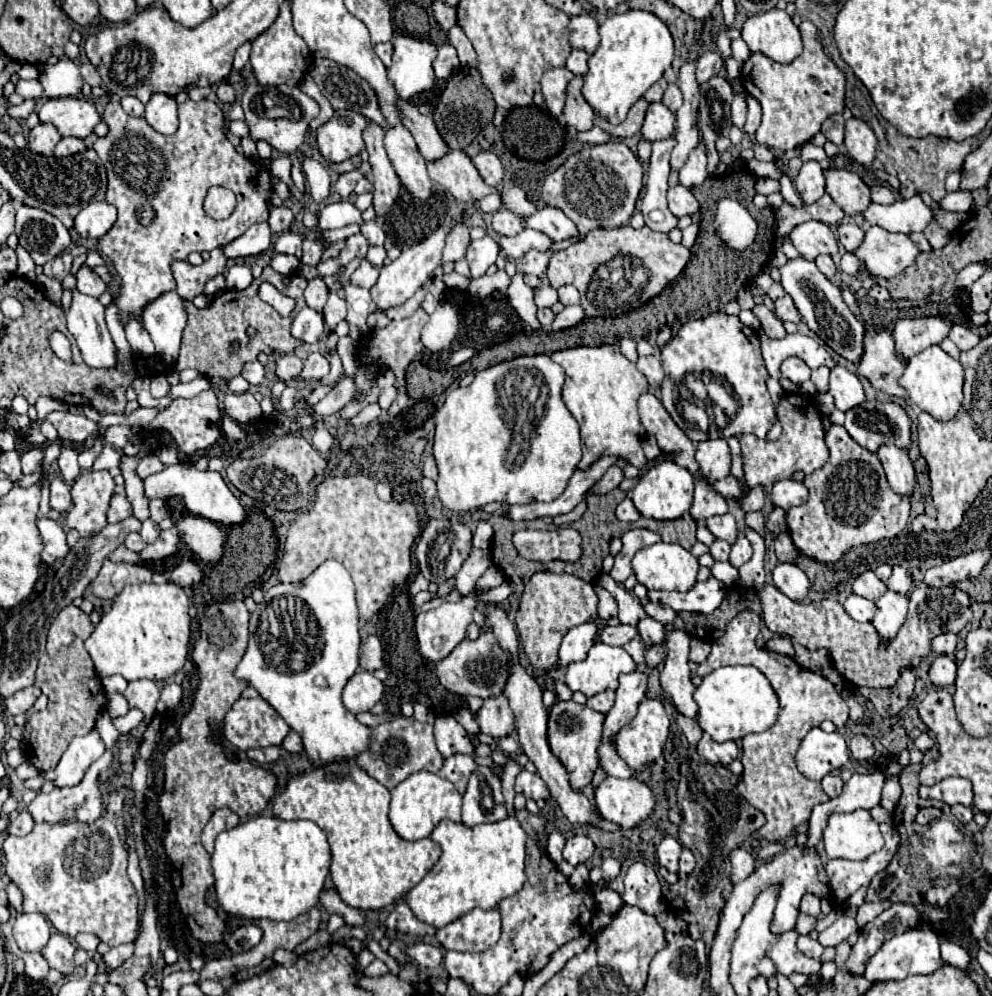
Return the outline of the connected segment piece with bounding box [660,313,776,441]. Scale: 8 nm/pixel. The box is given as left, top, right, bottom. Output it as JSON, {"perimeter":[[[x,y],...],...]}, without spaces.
{"perimeter":[[[712,313],[704,319],[696,319],[696,321],[682,325],[680,331],[662,349],[660,359],[662,359],[662,369],[664,369],[660,401],[662,401],[664,409],[670,413],[670,417],[676,421],[676,425],[692,441],[702,441],[704,431],[700,431],[698,427],[690,427],[686,421],[682,421],[682,407],[678,405],[678,383],[684,381],[684,377],[688,373],[692,373],[696,377],[702,373],[708,373],[712,377],[724,379],[730,385],[730,389],[738,401],[738,413],[724,429],[724,439],[740,435],[740,433],[752,433],[758,439],[764,439],[768,435],[768,431],[772,429],[772,425],[776,423],[774,403],[772,403],[766,383],[764,383],[768,371],[764,367],[764,359],[760,353],[758,335],[756,335],[756,331],[746,333],[746,329],[738,321],[738,317],[732,317],[726,313]]]}

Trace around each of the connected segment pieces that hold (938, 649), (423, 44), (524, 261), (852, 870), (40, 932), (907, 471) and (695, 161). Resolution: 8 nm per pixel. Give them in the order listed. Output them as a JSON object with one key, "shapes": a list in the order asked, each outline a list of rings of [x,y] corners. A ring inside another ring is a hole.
{"shapes":[[[[952,633],[938,635],[938,637],[932,641],[932,651],[934,651],[936,655],[946,655],[946,657],[950,657],[956,665],[962,663],[962,661],[956,657],[956,635],[952,635]]],[[[398,37],[394,41],[394,63],[388,69],[388,79],[402,99],[410,99],[434,85],[432,61],[436,51],[436,45],[414,37]]],[[[577,236],[566,239],[563,243],[552,243],[552,247],[546,249],[544,253],[532,249],[532,251],[528,251],[528,253],[518,261],[518,269],[520,269],[522,273],[532,273],[532,275],[538,275],[538,277],[540,277],[540,275],[548,269],[548,261],[552,259],[554,253],[558,253],[561,249],[564,250],[570,245],[579,243],[582,240],[582,238]]],[[[882,823],[880,831],[884,835],[886,845],[870,855],[864,861],[848,861],[848,859],[832,859],[826,863],[826,873],[830,877],[830,883],[836,891],[836,897],[840,901],[848,899],[852,893],[856,893],[862,885],[868,885],[876,873],[888,867],[892,857],[896,855],[898,849],[898,831],[890,823]]],[[[24,913],[24,915],[16,917],[12,935],[14,935],[20,951],[40,953],[48,943],[50,925],[48,925],[46,917],[40,913]]],[[[882,445],[878,449],[878,457],[884,465],[890,487],[900,495],[910,495],[916,483],[914,467],[908,453],[896,445]]],[[[696,147],[690,153],[684,167],[680,169],[680,183],[684,187],[694,187],[694,185],[700,185],[706,177],[708,177],[708,173],[706,173],[706,153],[702,151],[702,147]]]]}

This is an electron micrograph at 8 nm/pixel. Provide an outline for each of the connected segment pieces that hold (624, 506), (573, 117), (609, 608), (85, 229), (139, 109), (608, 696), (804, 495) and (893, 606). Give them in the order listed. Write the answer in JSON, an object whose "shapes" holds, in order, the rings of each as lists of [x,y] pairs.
{"shapes":[[[[626,497],[626,499],[618,505],[618,509],[616,509],[616,517],[618,517],[620,521],[638,521],[640,513],[638,513],[638,509],[634,507],[634,503]]],[[[576,75],[566,89],[566,105],[564,105],[564,121],[578,131],[588,131],[594,125],[594,111],[584,103],[584,97],[580,95],[580,83],[582,75]]],[[[596,587],[596,593],[600,595],[600,603],[598,603],[598,617],[602,621],[608,621],[610,617],[618,615],[618,607],[616,607],[616,599],[602,587]]],[[[96,201],[90,203],[88,207],[84,207],[78,217],[76,217],[76,231],[82,237],[92,237],[92,239],[100,239],[102,235],[106,235],[112,225],[116,223],[116,207],[108,201]]],[[[124,97],[120,103],[122,103],[122,109],[128,115],[132,115],[132,117],[142,117],[144,115],[144,105],[136,97]]],[[[602,691],[602,693],[594,695],[594,697],[588,697],[586,705],[590,709],[594,709],[594,711],[608,713],[612,709],[612,705],[614,705],[614,699],[616,699],[616,693],[614,691]]],[[[786,479],[786,481],[776,481],[774,489],[772,489],[772,503],[776,507],[782,507],[784,511],[804,505],[808,501],[808,489],[804,487],[804,483],[794,481],[794,479]]],[[[886,591],[878,601],[876,601],[876,615],[872,619],[872,625],[882,637],[882,643],[892,639],[898,629],[904,623],[908,611],[908,597],[896,591]]]]}

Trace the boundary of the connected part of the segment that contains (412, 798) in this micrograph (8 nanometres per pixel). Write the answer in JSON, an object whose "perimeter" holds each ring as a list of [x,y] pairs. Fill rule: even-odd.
{"perimeter":[[[428,771],[412,773],[408,779],[404,779],[398,787],[392,791],[392,803],[390,803],[390,823],[394,831],[406,839],[406,841],[418,841],[430,837],[434,827],[442,819],[450,819],[454,823],[460,823],[460,807],[462,807],[462,795],[456,791],[456,787]]]}

